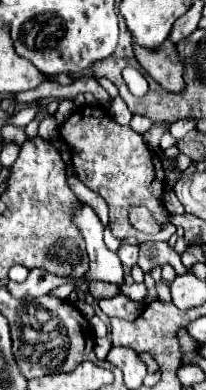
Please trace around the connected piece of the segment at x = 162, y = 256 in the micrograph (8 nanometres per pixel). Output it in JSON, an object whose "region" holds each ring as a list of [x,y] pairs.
{"region":[[[164,241],[142,243],[140,245],[140,259],[138,259],[138,265],[142,267],[142,271],[152,271],[158,263],[174,263],[174,269],[178,275],[186,273],[186,267],[180,261],[180,255],[174,249],[170,249],[168,243],[164,243]]]}

